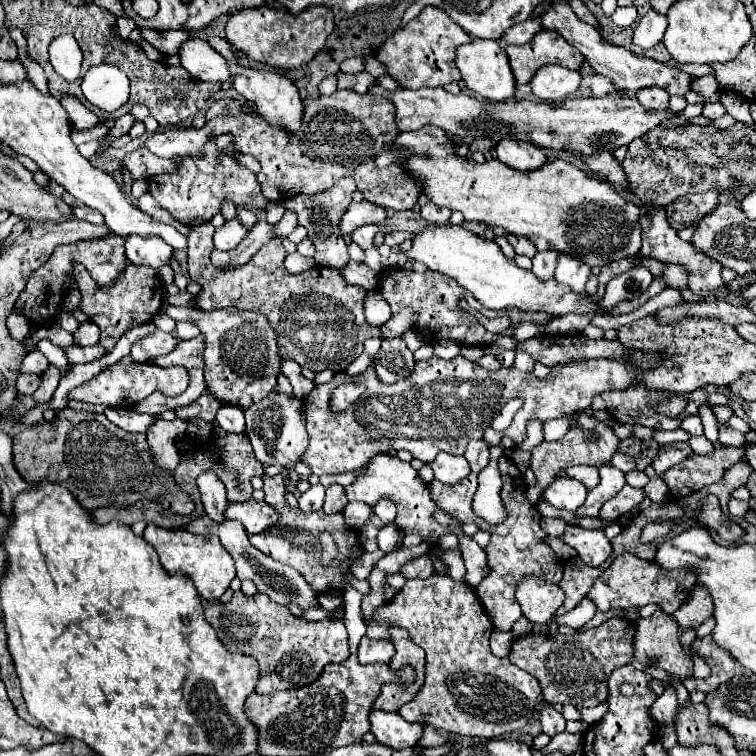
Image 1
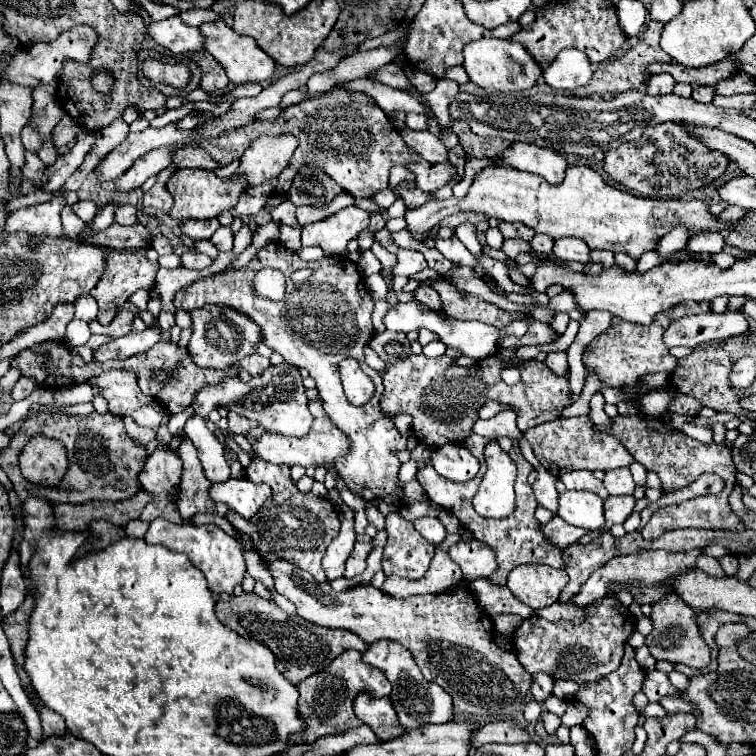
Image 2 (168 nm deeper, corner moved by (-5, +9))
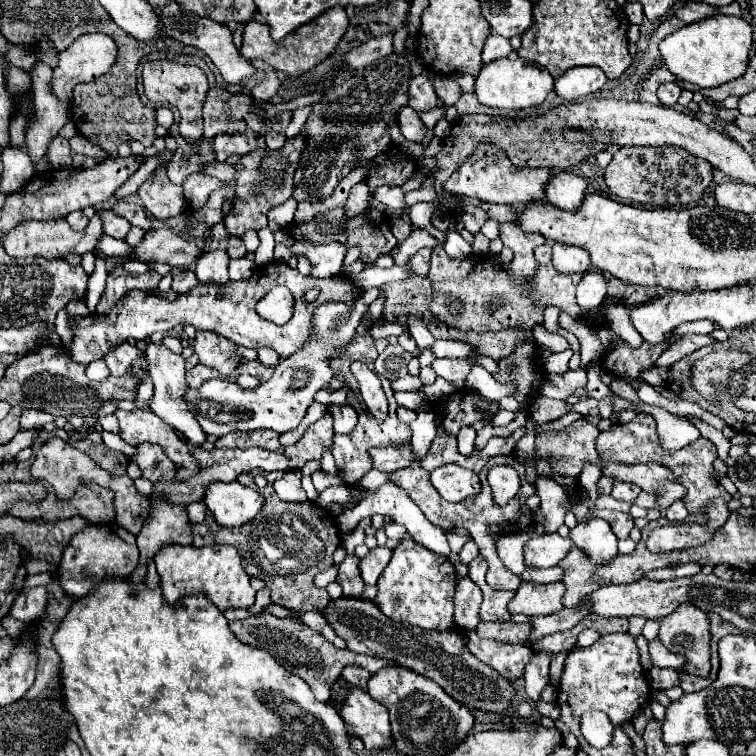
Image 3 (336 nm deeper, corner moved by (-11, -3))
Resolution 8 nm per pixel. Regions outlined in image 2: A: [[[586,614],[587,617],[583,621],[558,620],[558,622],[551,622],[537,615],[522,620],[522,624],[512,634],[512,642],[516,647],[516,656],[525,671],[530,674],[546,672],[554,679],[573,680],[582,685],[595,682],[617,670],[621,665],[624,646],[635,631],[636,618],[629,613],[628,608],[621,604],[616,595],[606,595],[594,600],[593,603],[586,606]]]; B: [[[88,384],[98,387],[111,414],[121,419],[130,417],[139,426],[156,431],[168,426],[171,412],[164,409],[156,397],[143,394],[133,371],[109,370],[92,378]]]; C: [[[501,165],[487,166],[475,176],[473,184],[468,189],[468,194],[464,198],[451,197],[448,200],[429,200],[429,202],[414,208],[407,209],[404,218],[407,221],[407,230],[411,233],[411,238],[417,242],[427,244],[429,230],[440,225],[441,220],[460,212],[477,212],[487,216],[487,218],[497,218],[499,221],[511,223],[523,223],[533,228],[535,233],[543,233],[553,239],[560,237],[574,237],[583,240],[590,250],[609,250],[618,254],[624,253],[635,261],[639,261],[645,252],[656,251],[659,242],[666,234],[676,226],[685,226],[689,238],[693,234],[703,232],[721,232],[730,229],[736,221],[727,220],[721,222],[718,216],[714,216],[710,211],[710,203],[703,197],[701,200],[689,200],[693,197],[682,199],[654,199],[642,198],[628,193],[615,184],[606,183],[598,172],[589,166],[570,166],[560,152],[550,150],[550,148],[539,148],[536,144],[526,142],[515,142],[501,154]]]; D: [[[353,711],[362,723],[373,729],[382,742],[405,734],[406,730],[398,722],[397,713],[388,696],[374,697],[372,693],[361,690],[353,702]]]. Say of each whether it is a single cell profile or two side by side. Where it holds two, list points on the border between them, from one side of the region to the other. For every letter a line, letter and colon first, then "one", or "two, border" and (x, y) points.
A: one
B: one
C: two, border (501, 165), (539, 175), (552, 184), (557, 184), (562, 180), (565, 169), (569, 165)
D: one

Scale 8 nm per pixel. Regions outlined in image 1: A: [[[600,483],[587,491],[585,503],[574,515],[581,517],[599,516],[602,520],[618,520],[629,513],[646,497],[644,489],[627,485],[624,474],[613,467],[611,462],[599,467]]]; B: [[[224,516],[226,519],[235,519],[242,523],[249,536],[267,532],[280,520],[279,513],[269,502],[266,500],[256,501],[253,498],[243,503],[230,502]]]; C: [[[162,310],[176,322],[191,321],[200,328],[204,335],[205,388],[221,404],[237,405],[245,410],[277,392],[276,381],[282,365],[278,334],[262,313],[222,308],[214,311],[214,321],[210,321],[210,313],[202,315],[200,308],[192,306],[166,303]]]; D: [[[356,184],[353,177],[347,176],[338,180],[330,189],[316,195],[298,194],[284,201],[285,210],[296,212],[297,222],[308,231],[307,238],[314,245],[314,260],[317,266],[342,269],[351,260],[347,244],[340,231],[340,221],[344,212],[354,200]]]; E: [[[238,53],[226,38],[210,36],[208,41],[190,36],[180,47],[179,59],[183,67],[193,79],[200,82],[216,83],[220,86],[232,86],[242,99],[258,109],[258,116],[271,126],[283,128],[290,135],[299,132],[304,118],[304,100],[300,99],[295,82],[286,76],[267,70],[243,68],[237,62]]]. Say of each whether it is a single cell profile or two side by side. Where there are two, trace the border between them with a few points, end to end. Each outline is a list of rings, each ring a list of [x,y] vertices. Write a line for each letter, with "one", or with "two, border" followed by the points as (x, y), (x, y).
A: two, border (626, 483), (600, 507), (599, 515)
B: one
C: one
D: one
E: two, border (206, 42), (227, 63), (232, 86)

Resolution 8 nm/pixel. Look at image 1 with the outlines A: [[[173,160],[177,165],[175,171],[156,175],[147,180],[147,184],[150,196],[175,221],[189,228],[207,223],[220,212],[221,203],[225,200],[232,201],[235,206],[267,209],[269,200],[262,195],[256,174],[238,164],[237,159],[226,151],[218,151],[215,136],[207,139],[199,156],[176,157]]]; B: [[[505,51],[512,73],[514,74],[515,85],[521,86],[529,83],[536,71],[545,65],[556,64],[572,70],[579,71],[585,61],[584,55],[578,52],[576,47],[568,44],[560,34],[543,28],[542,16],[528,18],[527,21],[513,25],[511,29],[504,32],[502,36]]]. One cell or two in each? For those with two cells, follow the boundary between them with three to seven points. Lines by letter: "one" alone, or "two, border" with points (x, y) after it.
A: one
B: two, border (542, 27), (524, 44), (508, 43), (506, 45)

